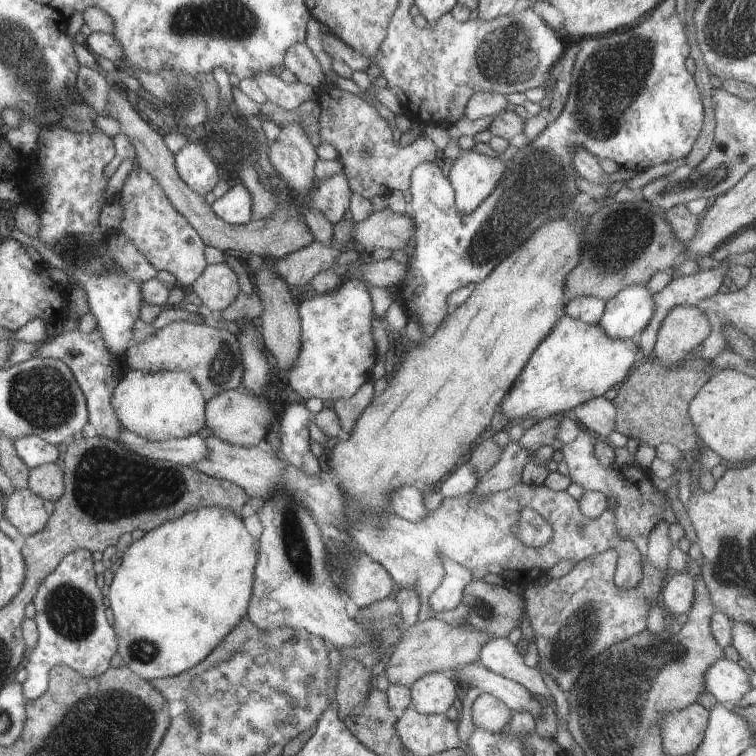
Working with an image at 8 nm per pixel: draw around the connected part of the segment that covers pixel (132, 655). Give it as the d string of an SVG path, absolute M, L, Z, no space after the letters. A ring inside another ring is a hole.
M219 506L204 507L190 511L180 518L165 522L164 525L147 531L142 538L133 542L132 546L129 546L123 552L123 561L114 574L112 583L105 589L114 617L114 626L117 629L118 639L120 640L120 649L118 649L118 652L122 660L124 660L125 666L130 667L130 670L133 670L139 677L151 681L184 673L188 669L194 668L199 662L204 661L248 614L249 602L253 596L254 577L256 576L257 546L257 541L246 529L244 519L240 517L239 512Z

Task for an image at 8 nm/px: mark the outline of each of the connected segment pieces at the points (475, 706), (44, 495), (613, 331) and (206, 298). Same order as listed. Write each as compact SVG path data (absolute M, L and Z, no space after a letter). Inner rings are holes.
M478 692L472 704L472 720L476 727L491 733L500 733L508 724L512 712L506 708L501 699L490 693Z
M59 462L46 463L30 469L28 489L42 500L56 502L65 491L66 476Z
M629 286L607 302L598 326L610 338L636 340L652 320L655 308L654 295L646 287Z
M226 263L211 264L194 281L192 291L211 311L218 313L232 305L236 296L240 296L238 279Z

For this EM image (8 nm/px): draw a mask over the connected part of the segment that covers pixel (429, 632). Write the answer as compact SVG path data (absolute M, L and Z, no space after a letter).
M430 619L427 621L419 620L411 627L407 626L401 639L395 644L394 652L386 658L387 668L385 671L388 682L392 685L402 685L411 689L413 684L428 673L454 673L462 665L467 665L478 661L480 652L484 648L484 644L488 642L489 636L485 632L478 629L464 630L456 625L445 623L438 619Z

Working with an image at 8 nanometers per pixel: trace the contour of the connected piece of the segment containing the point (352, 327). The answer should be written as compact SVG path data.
M360 278L344 280L332 293L306 298L298 307L301 317L301 352L295 366L286 372L289 389L305 402L315 396L320 400L350 398L366 380L372 378L372 366L377 359L377 346L372 336L372 300L368 287Z

